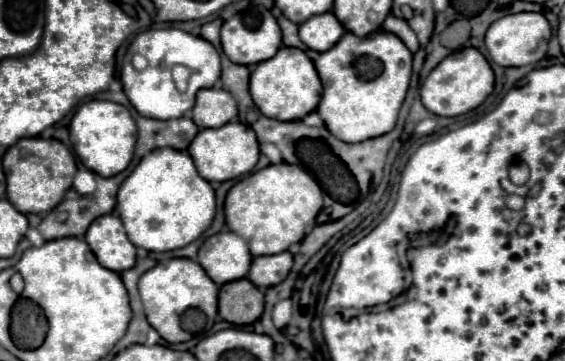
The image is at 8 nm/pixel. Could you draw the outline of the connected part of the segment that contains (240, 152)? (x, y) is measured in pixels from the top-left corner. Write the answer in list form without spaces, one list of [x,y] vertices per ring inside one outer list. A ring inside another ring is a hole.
[[[228,122],[220,128],[200,130],[196,138],[192,140],[188,152],[198,168],[198,174],[206,178],[208,182],[224,182],[224,180],[244,176],[256,166],[258,156],[260,156],[254,130],[250,126],[244,126],[242,122]]]

